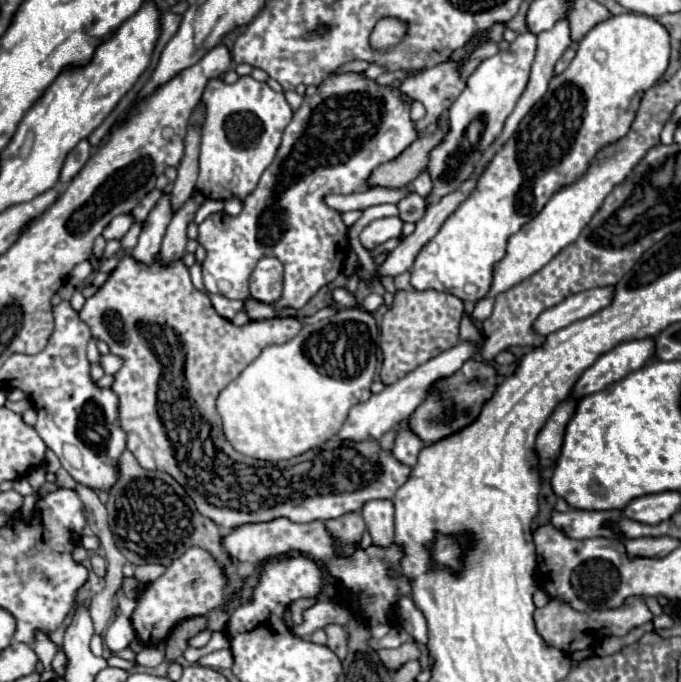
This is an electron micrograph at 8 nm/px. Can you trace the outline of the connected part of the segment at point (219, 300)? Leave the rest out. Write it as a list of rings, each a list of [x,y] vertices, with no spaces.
[[[209,295],[209,299],[211,299],[215,311],[217,311],[221,317],[229,319],[229,321],[235,317],[235,313],[245,311],[243,301],[233,301],[233,299],[227,299],[227,297],[223,297],[223,295]]]

